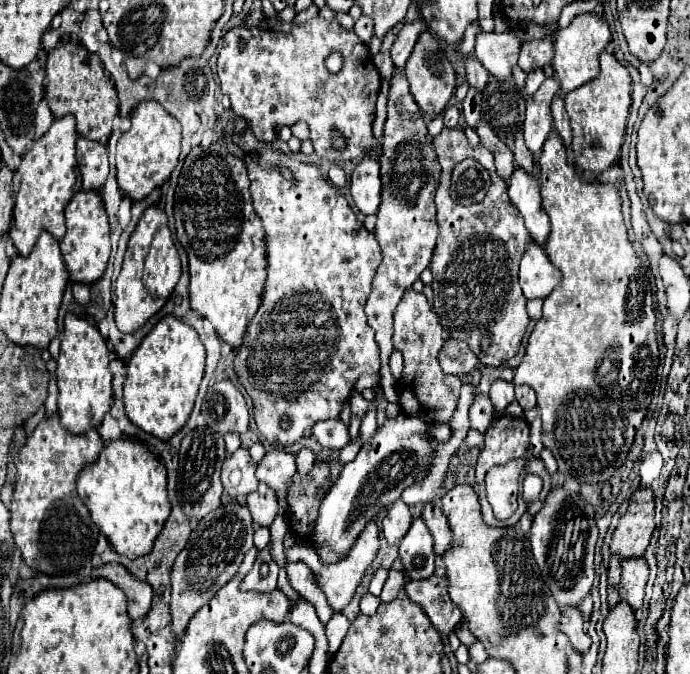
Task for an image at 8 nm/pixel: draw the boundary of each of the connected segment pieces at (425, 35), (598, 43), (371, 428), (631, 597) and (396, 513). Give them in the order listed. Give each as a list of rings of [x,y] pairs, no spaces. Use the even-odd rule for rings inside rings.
[[[423,31],[419,35],[419,39],[413,47],[413,53],[407,61],[405,75],[407,75],[409,87],[411,87],[411,95],[413,95],[415,103],[419,105],[419,109],[427,115],[441,115],[445,111],[453,91],[455,91],[455,71],[449,65],[447,57],[445,57],[445,51],[441,49],[437,39],[429,31]],[[437,47],[439,47],[439,51],[437,51]],[[437,53],[439,53],[439,59],[437,59]]]
[[[583,13],[579,17],[575,17],[569,27],[559,29],[555,33],[555,45],[553,45],[555,57],[553,57],[551,65],[553,65],[557,79],[561,81],[563,93],[569,93],[569,91],[577,89],[579,85],[597,77],[597,73],[599,73],[597,59],[609,41],[611,41],[611,31],[609,31],[607,21],[601,17],[595,17],[593,13]]]
[[[370,408],[361,421],[359,435],[361,437],[362,444],[366,443],[377,429],[376,415],[377,409]]]
[[[643,557],[639,559],[623,559],[621,561],[621,583],[619,583],[619,595],[625,599],[633,611],[639,611],[643,605],[645,585],[649,577],[649,567]]]
[[[397,499],[397,501],[389,507],[389,511],[387,511],[385,519],[383,519],[383,535],[385,535],[387,543],[389,543],[389,545],[397,545],[397,543],[403,539],[403,535],[407,533],[411,521],[412,515],[409,507],[407,507],[401,499]]]

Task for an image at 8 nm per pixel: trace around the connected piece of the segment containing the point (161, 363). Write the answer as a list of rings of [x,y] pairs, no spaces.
[[[165,315],[127,361],[123,401],[127,417],[143,431],[169,441],[189,419],[205,369],[205,347],[193,327]]]

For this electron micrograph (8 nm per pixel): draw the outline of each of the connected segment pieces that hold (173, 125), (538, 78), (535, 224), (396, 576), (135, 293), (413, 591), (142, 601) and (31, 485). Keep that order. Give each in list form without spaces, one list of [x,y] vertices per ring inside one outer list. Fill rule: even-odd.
[[[141,101],[131,113],[131,129],[117,141],[117,183],[121,191],[139,201],[147,197],[155,187],[169,179],[181,153],[181,125],[171,117],[161,103]]]
[[[539,69],[539,71],[533,71],[529,77],[527,77],[527,85],[525,85],[525,95],[527,97],[531,97],[537,89],[539,89],[539,85],[545,81],[545,75],[543,75],[543,71]]]
[[[517,167],[513,173],[513,179],[509,181],[507,193],[509,193],[513,207],[517,207],[517,211],[521,213],[525,227],[531,233],[533,241],[537,245],[545,245],[549,237],[549,217],[545,215],[541,207],[537,177],[525,175],[525,171]]]
[[[391,569],[391,571],[389,571],[389,577],[387,577],[387,581],[385,581],[385,587],[383,587],[381,595],[379,595],[379,599],[381,599],[381,601],[393,601],[393,599],[399,595],[403,583],[405,583],[403,573],[397,571],[397,569]]]
[[[151,205],[143,211],[123,259],[123,269],[115,281],[115,323],[119,331],[137,331],[151,315],[155,315],[169,299],[181,275],[181,261],[167,225],[167,215],[161,207]]]
[[[431,575],[429,579],[423,581],[409,581],[405,585],[405,593],[429,615],[433,627],[441,635],[449,635],[457,629],[463,615],[459,607],[453,605],[453,601],[449,599],[445,577]]]
[[[107,563],[95,569],[93,577],[105,577],[113,581],[127,597],[129,597],[129,617],[131,619],[145,619],[145,615],[151,609],[153,603],[153,589],[149,583],[143,583],[141,579],[133,577],[123,565],[119,563]]]
[[[51,415],[41,419],[17,453],[9,525],[15,545],[29,567],[45,575],[73,575],[91,561],[99,527],[77,497],[75,477],[87,463],[97,459],[103,445],[95,429],[73,435],[63,427],[59,415]],[[61,509],[65,509],[65,513],[61,513]]]

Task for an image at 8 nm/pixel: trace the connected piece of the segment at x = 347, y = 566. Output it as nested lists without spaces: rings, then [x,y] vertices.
[[[369,521],[367,527],[365,527],[365,531],[359,535],[355,547],[351,549],[351,553],[349,553],[341,563],[335,563],[335,565],[333,565],[333,567],[335,567],[333,571],[329,571],[329,565],[321,563],[321,559],[317,557],[315,551],[309,549],[309,547],[299,547],[296,543],[288,550],[287,560],[288,562],[303,561],[312,571],[315,571],[315,575],[317,575],[317,579],[319,579],[319,585],[321,585],[321,589],[325,591],[327,603],[329,603],[329,607],[333,609],[333,613],[337,615],[337,613],[341,613],[341,611],[349,605],[349,601],[353,599],[355,589],[361,585],[363,575],[367,573],[367,569],[369,569],[371,563],[375,561],[377,551],[379,551],[377,525],[375,525],[375,521]]]

